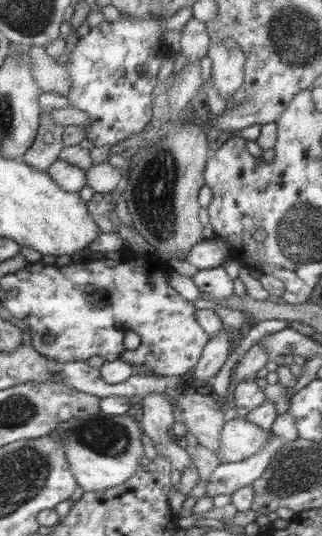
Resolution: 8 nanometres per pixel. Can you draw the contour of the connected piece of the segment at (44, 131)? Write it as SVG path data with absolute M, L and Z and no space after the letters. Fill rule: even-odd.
M48 113L39 114L39 125L32 145L26 150L22 160L34 170L46 171L56 161L62 151L62 133L65 126L58 124Z

